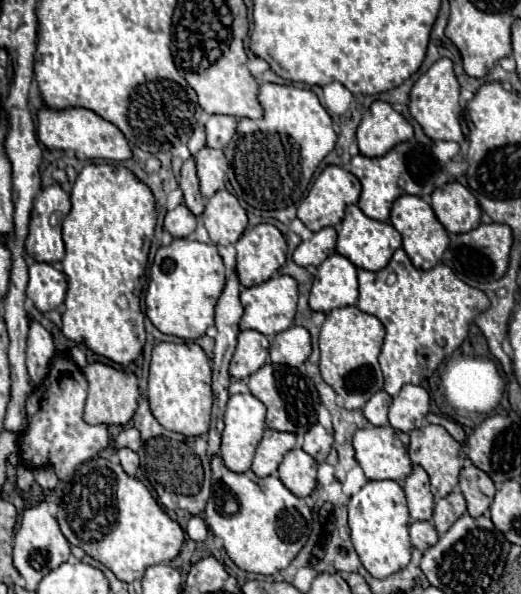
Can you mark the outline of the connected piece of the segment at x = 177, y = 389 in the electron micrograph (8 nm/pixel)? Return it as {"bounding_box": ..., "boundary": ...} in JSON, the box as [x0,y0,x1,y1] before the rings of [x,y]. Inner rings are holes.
{"bounding_box":[149,343,211,437],"boundary":[[[159,343],[153,347],[149,371],[149,407],[153,417],[169,431],[187,437],[203,435],[209,429],[211,415],[211,359],[197,343]]]}

